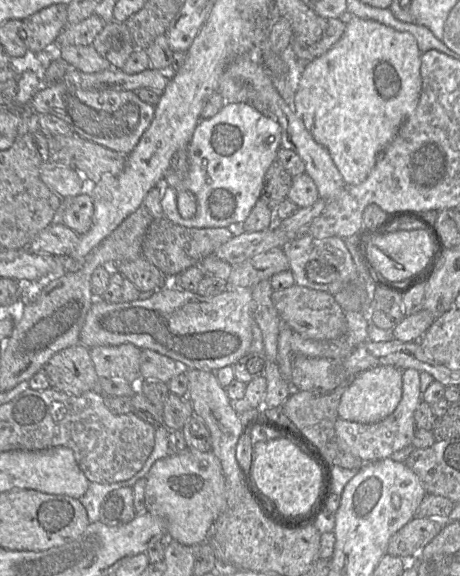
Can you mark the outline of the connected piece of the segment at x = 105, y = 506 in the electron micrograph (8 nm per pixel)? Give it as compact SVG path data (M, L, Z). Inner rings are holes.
M121 487L110 492L102 502L100 520L107 526L120 526L136 517L134 494L131 487Z

